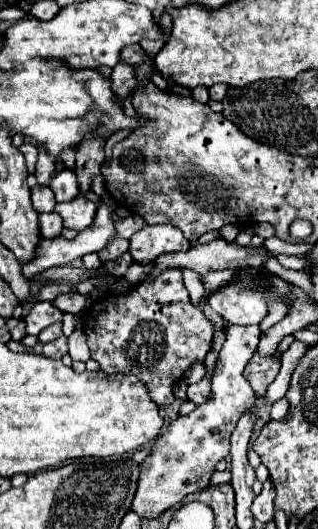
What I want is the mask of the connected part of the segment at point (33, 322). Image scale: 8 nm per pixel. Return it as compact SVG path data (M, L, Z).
M39 301L31 307L31 311L25 315L25 329L27 335L39 335L41 329L49 327L51 323L57 323L63 319L63 313L49 301Z

